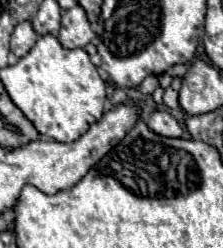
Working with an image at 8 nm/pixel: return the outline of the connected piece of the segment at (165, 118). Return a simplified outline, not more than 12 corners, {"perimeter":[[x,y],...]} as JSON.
{"perimeter":[[153,111],[147,127],[163,137],[183,135],[179,121],[167,111]]}

